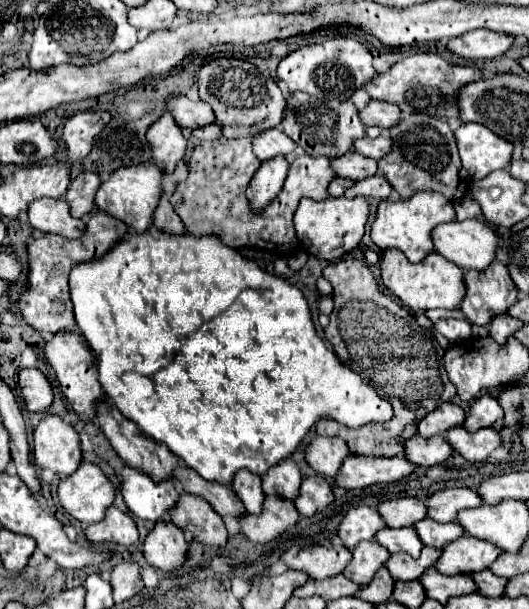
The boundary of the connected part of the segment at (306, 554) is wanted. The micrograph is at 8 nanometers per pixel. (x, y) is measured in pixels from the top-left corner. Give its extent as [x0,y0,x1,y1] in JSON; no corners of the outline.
[282,546,352,580]

